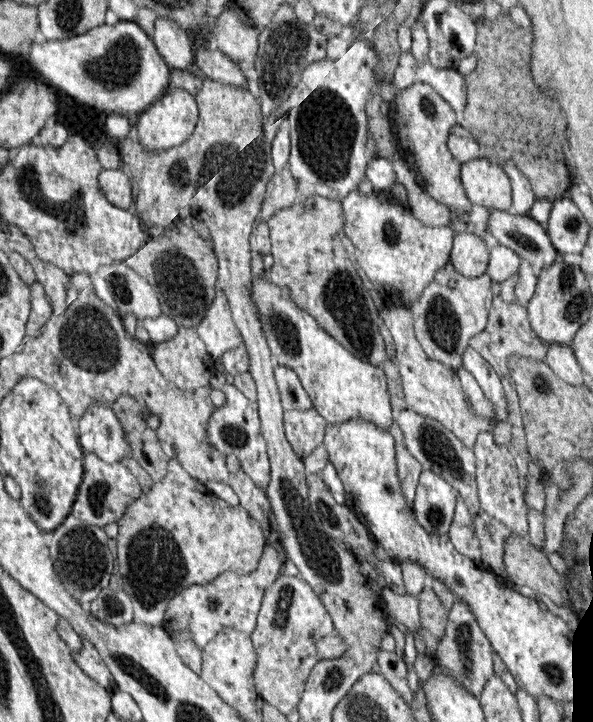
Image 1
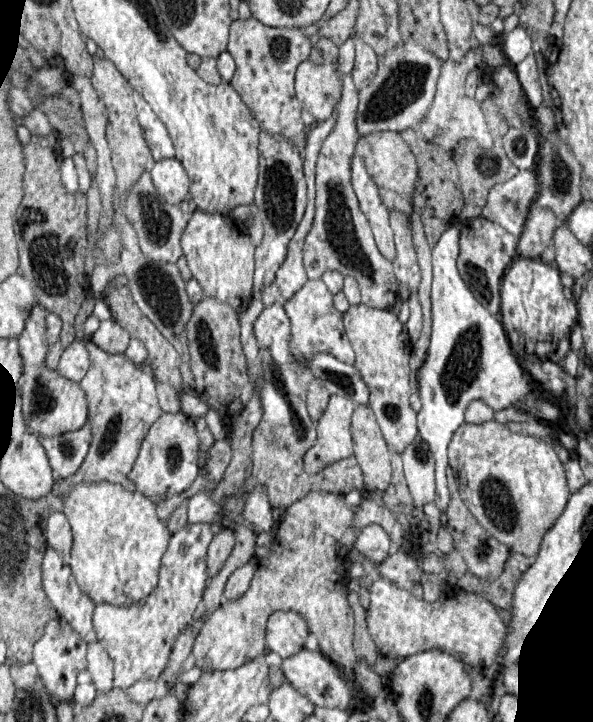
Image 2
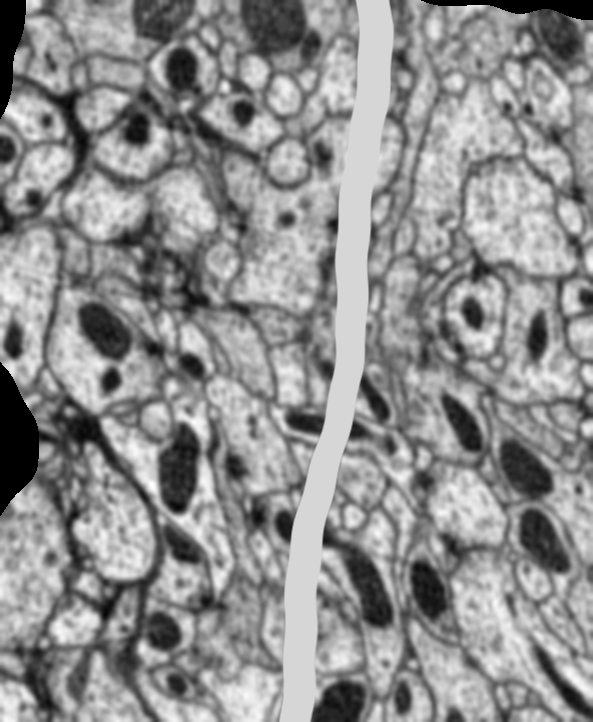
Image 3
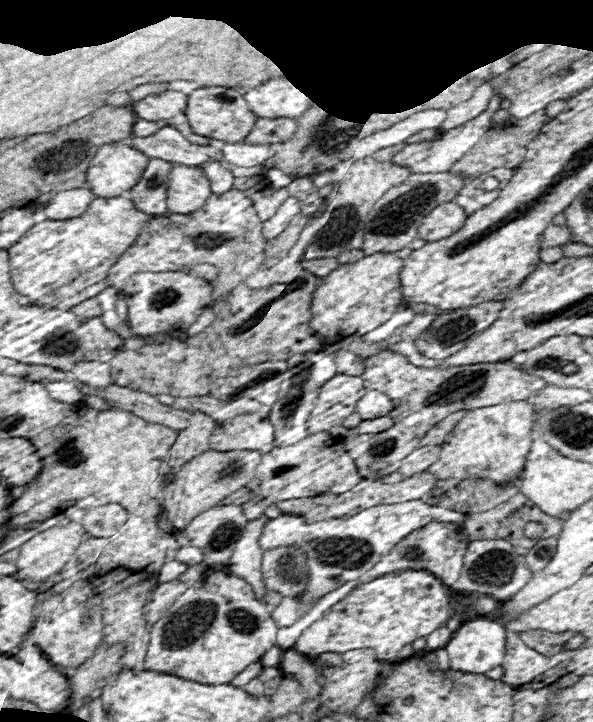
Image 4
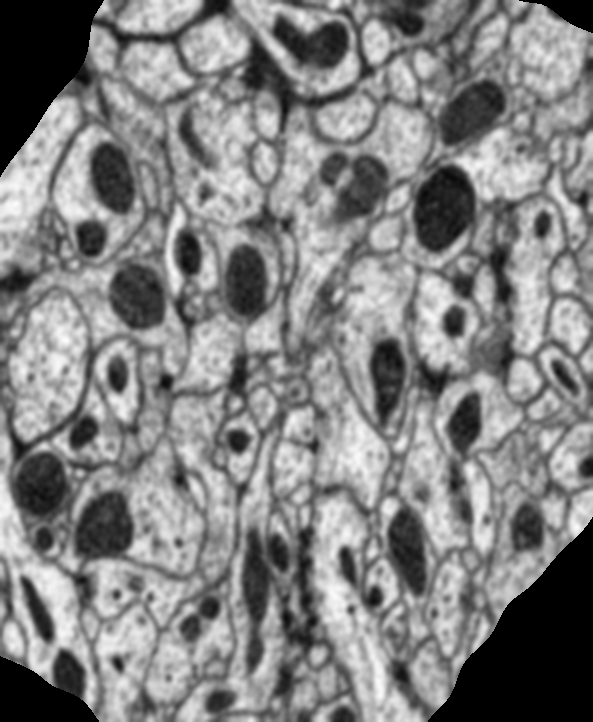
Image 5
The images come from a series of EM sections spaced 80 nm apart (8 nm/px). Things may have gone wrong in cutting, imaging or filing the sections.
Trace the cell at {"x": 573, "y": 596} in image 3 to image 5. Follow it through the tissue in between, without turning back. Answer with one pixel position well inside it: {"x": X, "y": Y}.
{"x": 428, "y": 672}

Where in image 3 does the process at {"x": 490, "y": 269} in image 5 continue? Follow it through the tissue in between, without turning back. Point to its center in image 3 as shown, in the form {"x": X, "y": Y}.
{"x": 539, "y": 370}

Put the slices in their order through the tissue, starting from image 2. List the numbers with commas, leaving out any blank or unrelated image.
2, 3, 4, 5, 1

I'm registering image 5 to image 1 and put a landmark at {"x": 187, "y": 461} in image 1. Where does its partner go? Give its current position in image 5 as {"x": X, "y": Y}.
{"x": 175, "y": 444}

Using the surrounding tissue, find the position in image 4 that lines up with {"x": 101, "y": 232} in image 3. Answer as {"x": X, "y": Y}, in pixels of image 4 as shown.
{"x": 91, "y": 617}

